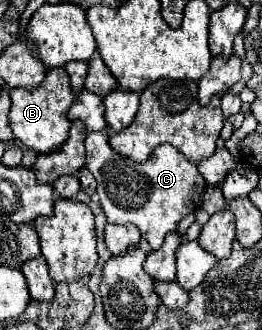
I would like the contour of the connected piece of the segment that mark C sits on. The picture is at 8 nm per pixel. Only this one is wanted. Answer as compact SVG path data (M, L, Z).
M106 129L86 135L86 167L98 181L100 207L110 223L136 225L142 233L142 239L146 239L152 249L160 249L166 233L176 233L178 223L190 211L198 209L206 183L198 173L196 163L186 159L170 143L158 145L144 163L136 163L118 155L108 145L108 137L110 133Z

